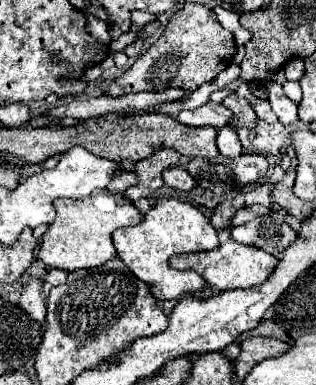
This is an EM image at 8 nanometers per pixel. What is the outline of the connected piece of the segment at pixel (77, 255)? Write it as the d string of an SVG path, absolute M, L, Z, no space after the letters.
M99 190L97 194L85 200L69 200L59 198L55 202L57 220L47 228L39 244L39 258L49 268L59 268L65 272L73 272L79 268L95 268L105 264L115 256L115 246L111 240L111 232L117 228L135 226L141 218L137 208L127 202L123 194L111 194Z

